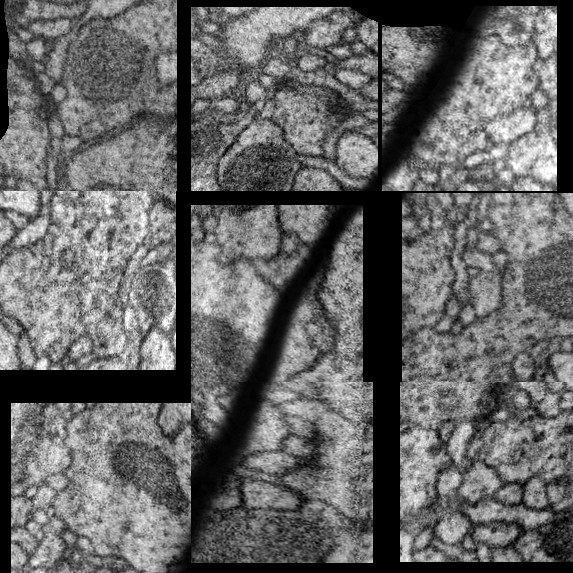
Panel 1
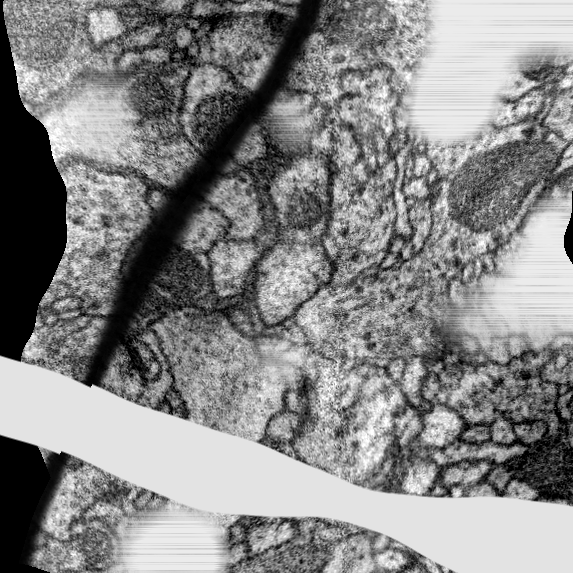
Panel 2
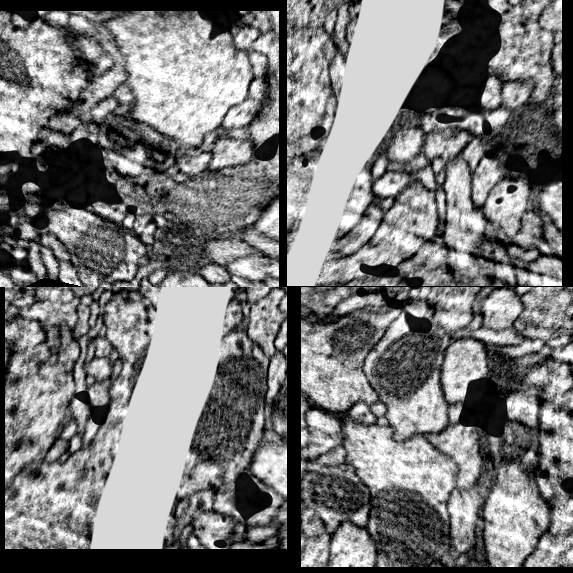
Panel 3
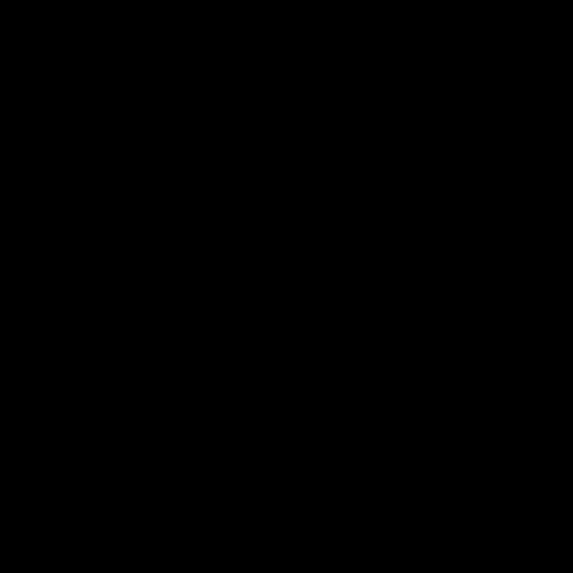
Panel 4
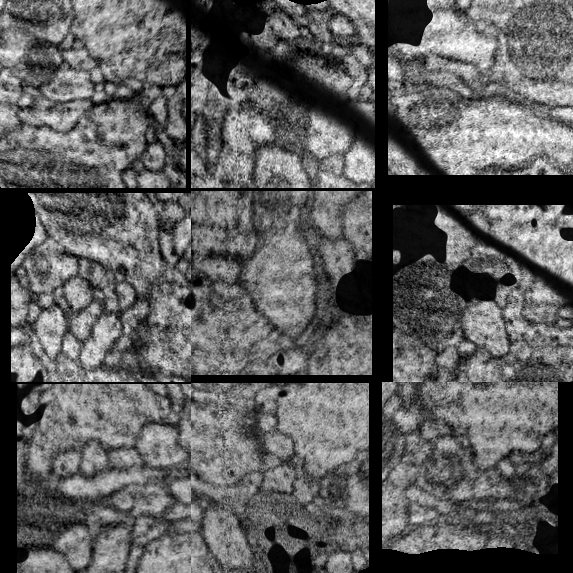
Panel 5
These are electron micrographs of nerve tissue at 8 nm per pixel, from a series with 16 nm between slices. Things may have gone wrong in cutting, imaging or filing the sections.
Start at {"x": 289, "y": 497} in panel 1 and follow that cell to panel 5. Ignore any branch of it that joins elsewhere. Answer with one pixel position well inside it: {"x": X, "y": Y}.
{"x": 281, "y": 479}

